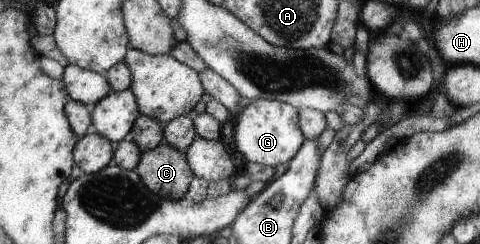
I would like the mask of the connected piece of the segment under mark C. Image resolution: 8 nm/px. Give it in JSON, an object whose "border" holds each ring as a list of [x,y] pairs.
{"border":[[[166,143],[142,153],[136,171],[143,184],[163,199],[182,200],[195,179],[187,155]]]}

